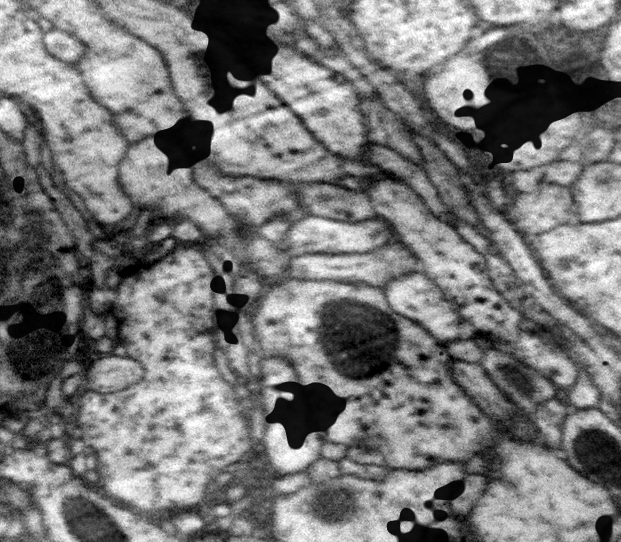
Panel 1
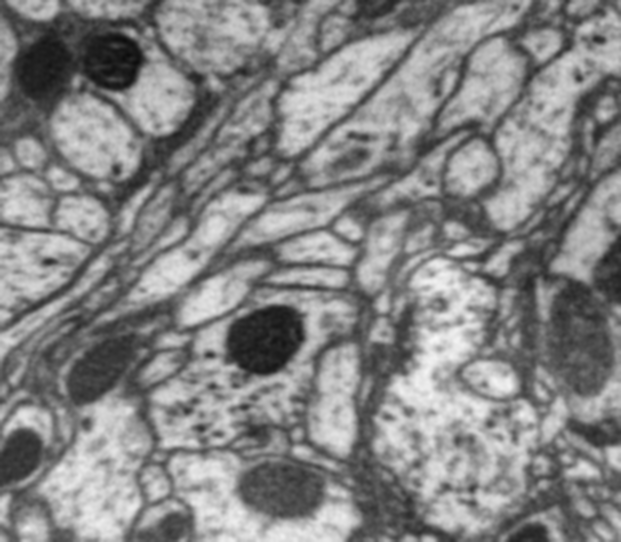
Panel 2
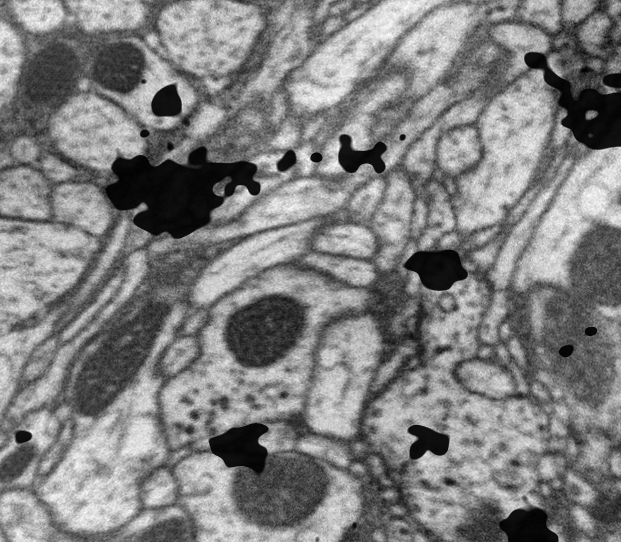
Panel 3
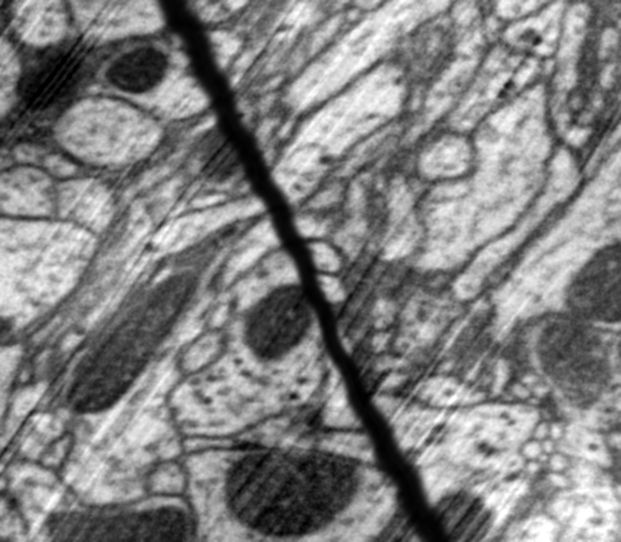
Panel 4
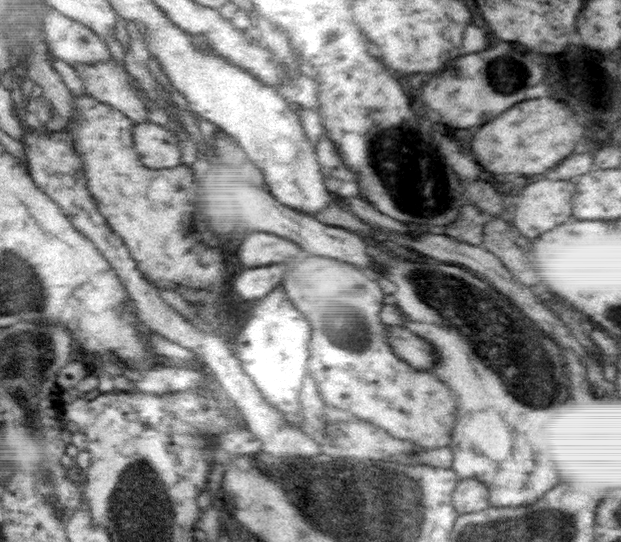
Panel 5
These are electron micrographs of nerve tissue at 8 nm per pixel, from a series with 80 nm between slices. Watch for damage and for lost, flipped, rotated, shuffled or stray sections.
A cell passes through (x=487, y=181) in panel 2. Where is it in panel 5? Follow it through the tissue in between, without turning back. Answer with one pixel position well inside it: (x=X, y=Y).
(x=156, y=148)

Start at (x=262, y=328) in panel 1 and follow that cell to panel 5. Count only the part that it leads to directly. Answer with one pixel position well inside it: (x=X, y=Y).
(x=349, y=356)

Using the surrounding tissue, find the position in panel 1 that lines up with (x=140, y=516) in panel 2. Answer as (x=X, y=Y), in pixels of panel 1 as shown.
(x=480, y=526)

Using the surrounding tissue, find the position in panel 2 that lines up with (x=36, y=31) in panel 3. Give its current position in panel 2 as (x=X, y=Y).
(x=25, y=26)

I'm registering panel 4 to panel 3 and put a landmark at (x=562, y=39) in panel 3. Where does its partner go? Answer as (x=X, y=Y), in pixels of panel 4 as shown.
(x=559, y=57)

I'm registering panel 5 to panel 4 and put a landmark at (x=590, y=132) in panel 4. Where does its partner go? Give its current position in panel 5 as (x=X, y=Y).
(x=26, y=133)

